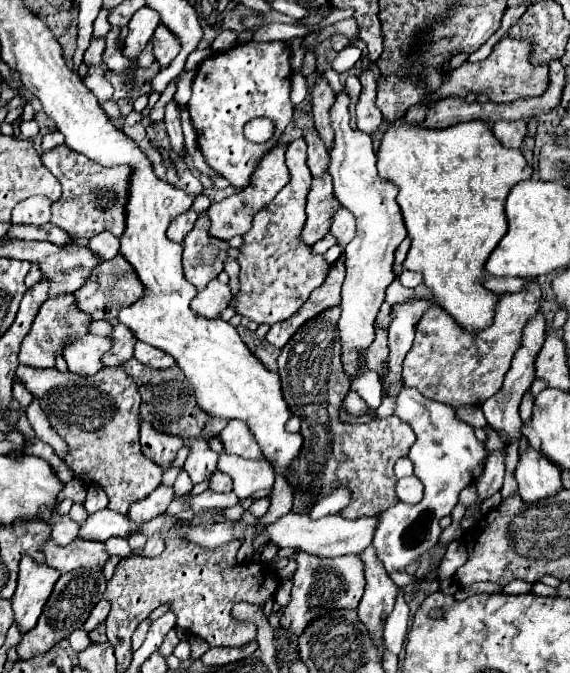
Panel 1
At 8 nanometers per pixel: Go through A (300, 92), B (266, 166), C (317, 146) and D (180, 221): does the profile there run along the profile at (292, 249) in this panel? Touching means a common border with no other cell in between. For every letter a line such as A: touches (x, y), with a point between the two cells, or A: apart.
A: apart
B: touches (276, 193)
C: touches (306, 156)
D: apart

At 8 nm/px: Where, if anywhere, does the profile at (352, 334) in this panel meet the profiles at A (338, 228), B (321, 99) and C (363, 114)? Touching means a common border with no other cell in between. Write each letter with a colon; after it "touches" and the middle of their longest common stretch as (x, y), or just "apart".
A: touches (354, 220)
B: touches (331, 125)
C: touches (363, 131)

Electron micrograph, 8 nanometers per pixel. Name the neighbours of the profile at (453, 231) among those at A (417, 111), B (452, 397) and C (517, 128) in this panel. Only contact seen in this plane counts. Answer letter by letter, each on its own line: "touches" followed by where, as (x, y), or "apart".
A: touches (411, 122)
B: touches (460, 323)
C: touches (501, 142)

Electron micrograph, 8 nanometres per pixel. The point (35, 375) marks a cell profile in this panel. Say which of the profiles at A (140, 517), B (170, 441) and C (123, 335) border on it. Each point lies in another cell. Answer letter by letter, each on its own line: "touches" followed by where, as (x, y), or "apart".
A: touches (142, 497)
B: touches (143, 453)
C: touches (113, 366)

